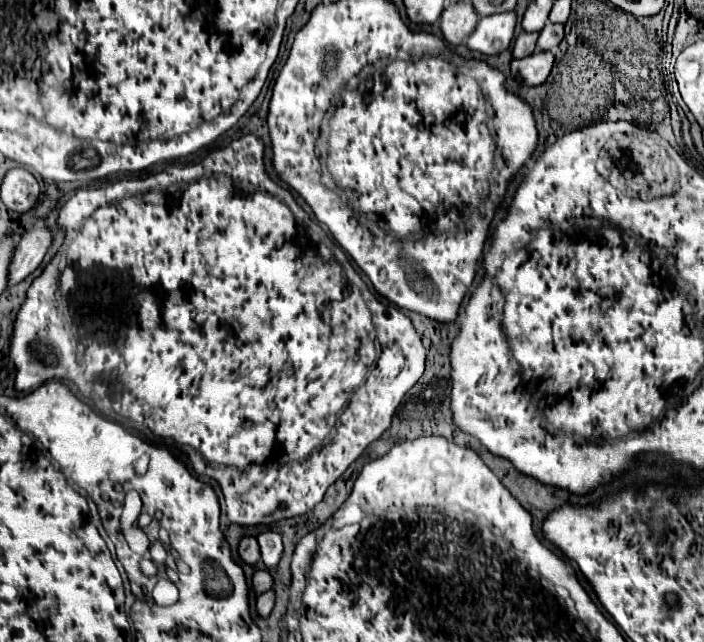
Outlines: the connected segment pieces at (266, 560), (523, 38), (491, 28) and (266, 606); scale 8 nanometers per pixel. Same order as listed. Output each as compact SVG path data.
M261 532L261 534L257 534L255 538L257 538L257 544L259 544L261 562L263 562L267 568L277 566L279 558L281 558L281 552L283 552L281 536L275 534L275 532Z
M537 32L533 34L519 34L519 38L515 40L515 46L513 46L513 58L525 58L529 54L533 54L535 50L535 42L537 42Z
M515 12L509 14L493 14L489 18L481 18L473 34L467 38L467 48L471 52L479 52L483 56L497 56L509 48L515 30Z
M269 590L269 592L261 594L261 596L257 596L257 600L255 600L255 610L257 610L257 614L259 614L261 618L267 618L267 614L273 610L273 604L275 604L275 600L273 600L273 590Z

